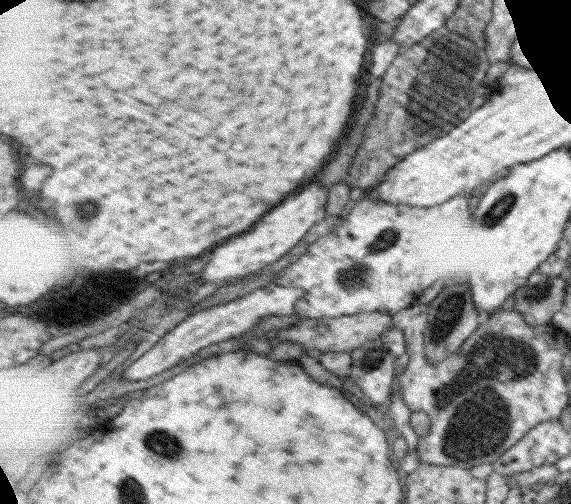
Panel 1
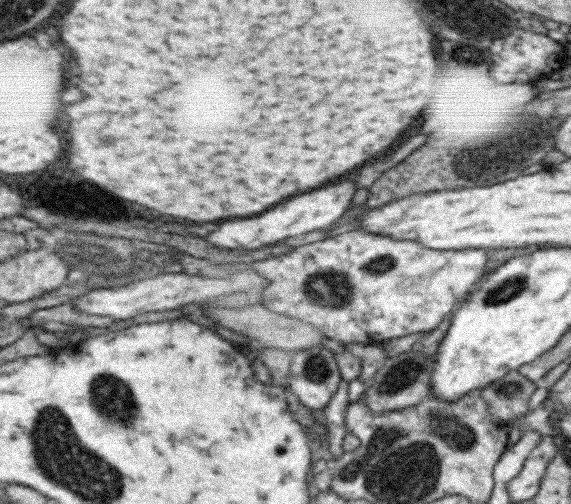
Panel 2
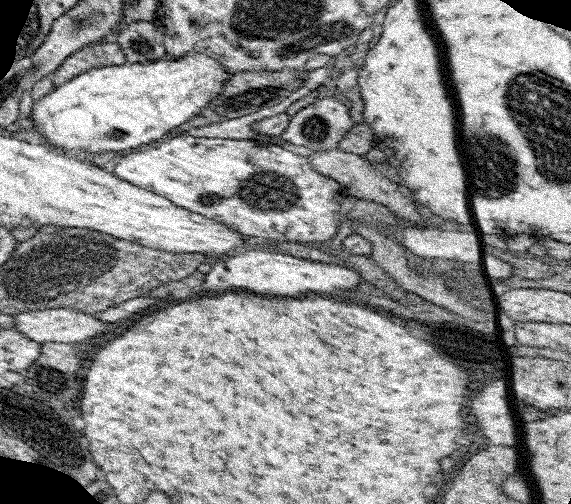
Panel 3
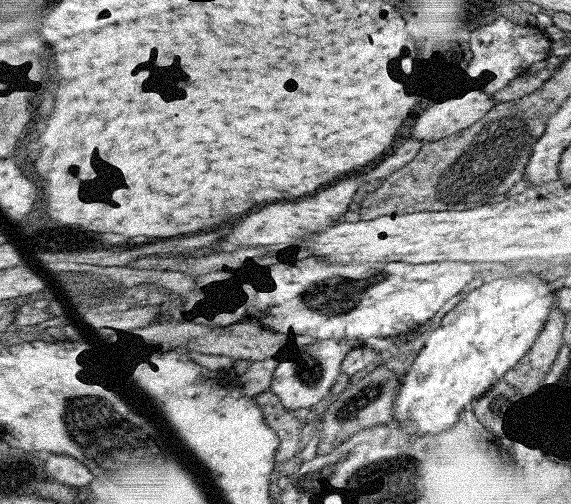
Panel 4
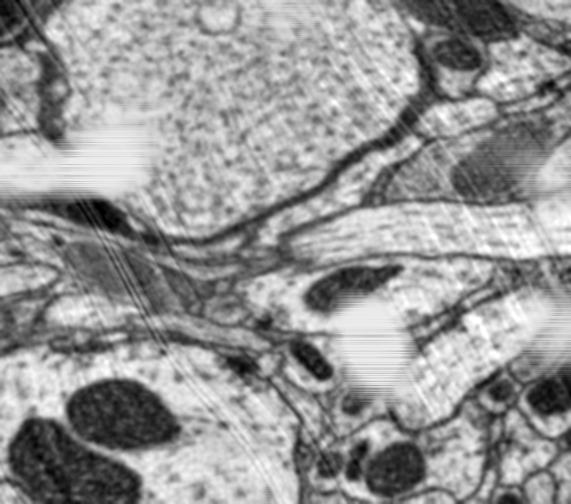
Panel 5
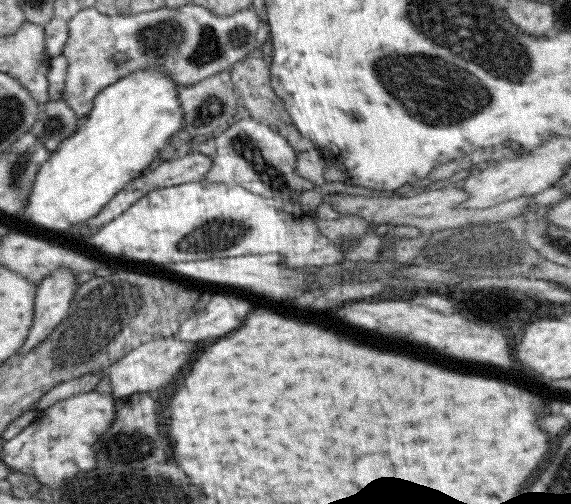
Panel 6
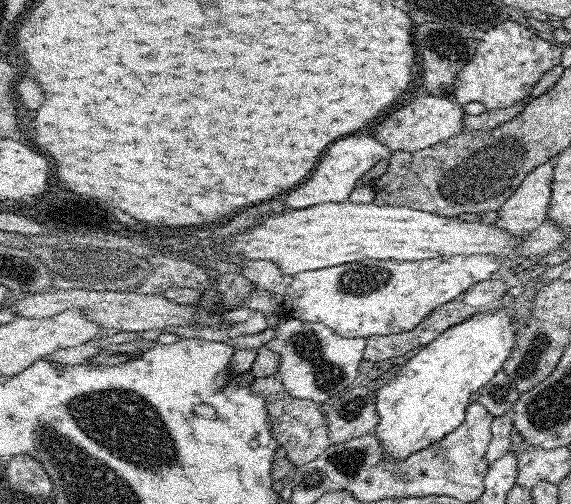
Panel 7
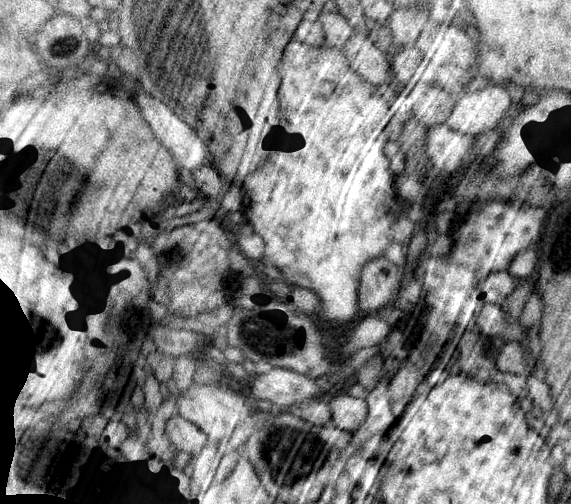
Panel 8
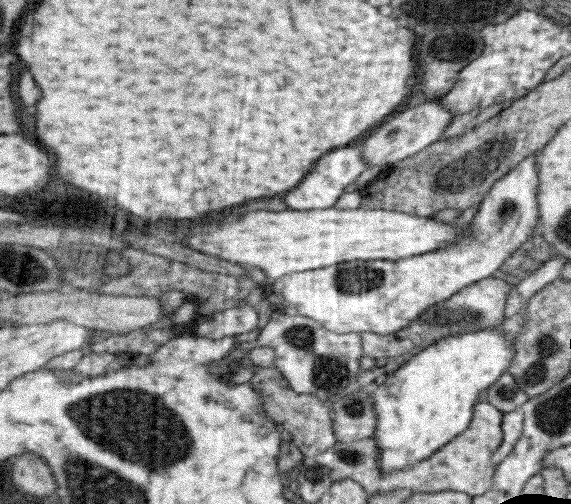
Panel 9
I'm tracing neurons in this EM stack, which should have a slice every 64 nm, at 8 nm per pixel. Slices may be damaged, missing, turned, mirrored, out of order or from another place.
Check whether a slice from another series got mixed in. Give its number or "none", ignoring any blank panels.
8

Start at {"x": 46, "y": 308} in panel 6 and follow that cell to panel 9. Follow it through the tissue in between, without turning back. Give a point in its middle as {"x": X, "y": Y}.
{"x": 373, "y": 297}

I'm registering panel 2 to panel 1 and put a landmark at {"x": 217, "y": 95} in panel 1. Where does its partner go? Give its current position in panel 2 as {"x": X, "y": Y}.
{"x": 281, "y": 87}

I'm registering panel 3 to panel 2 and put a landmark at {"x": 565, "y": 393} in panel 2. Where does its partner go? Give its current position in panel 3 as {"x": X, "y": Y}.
{"x": 90, "y": 20}

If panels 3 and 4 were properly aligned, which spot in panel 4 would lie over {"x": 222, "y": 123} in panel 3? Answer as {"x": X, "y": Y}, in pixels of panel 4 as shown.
{"x": 395, "y": 351}

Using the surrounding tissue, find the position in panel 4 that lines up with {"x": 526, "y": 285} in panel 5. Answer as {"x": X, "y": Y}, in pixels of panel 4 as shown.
{"x": 508, "y": 282}

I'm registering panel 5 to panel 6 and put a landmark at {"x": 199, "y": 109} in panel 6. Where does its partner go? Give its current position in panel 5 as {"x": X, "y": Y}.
{"x": 363, "y": 402}

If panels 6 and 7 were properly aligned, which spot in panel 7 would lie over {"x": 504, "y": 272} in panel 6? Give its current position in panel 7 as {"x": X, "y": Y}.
{"x": 68, "y": 243}

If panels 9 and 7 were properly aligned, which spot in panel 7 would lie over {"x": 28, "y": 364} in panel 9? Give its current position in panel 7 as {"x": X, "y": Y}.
{"x": 31, "y": 359}

